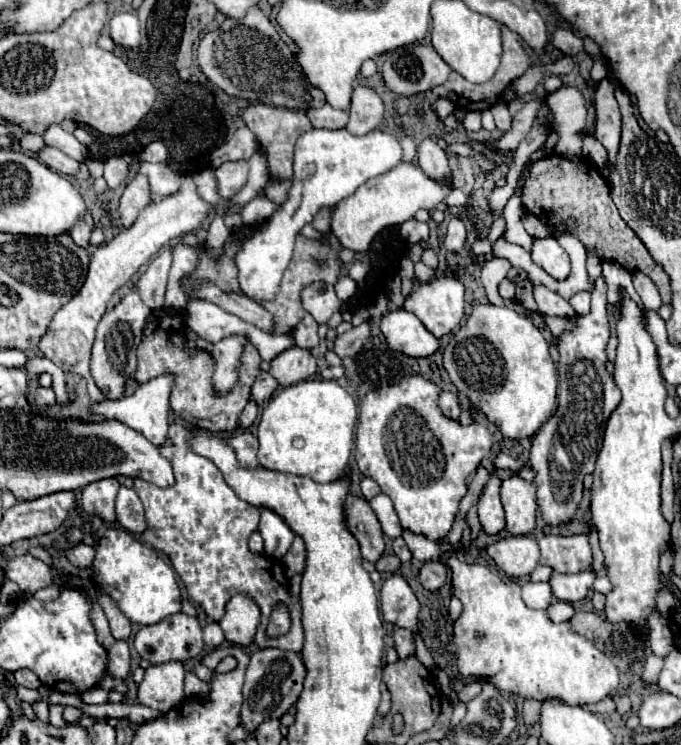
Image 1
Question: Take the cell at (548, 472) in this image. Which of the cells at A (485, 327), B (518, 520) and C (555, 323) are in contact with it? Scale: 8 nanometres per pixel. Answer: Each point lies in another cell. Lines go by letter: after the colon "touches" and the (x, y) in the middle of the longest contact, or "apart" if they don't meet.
A: touches (556, 401)
B: touches (536, 500)
C: touches (567, 329)

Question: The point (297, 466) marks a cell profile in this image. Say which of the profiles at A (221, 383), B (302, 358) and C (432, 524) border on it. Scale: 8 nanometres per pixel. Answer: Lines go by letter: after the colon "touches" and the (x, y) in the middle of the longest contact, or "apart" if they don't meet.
A: apart
B: touches (292, 384)
C: touches (355, 429)

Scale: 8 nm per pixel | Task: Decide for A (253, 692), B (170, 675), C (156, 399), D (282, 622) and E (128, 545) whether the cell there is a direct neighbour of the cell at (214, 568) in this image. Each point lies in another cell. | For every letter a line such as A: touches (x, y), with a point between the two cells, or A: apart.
A: touches (277, 648)
B: apart
C: touches (168, 435)
D: touches (270, 618)
E: touches (175, 573)

